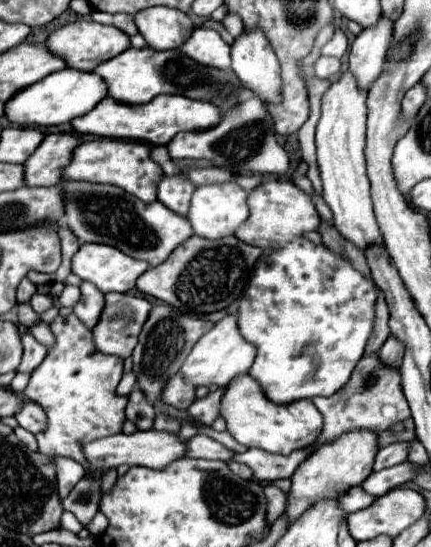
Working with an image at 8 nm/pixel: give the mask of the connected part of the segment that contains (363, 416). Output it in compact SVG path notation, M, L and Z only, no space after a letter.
M378 353L366 355L366 357L362 357L358 361L350 381L344 385L344 391L340 389L332 397L314 397L312 403L324 415L322 435L320 435L318 443L312 445L312 449L316 449L320 443L336 439L336 435L342 435L342 433L358 429L358 427L372 429L372 431L380 433L380 431L390 429L392 425L408 419L408 415L410 415L408 401L406 401L406 397L402 393L400 371L394 369L394 367L388 367L386 363L382 363Z

